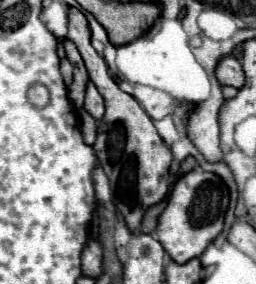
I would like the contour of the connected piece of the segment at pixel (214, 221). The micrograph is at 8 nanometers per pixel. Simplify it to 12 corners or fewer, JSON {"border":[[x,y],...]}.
{"border":[[216,173],[176,181],[158,241],[176,263],[222,233],[230,191]]}

